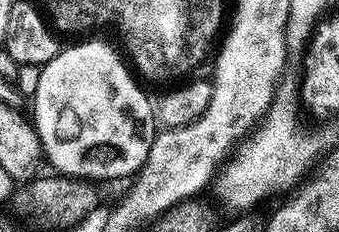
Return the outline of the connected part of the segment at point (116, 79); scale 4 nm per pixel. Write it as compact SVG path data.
M83 40L72 48L60 47L57 58L40 67L33 97L33 123L46 163L48 160L60 176L90 182L119 180L122 176L131 178L149 158L149 150L157 135L157 112L153 100L139 89L138 82L131 77L132 69L123 65L125 60L120 49L114 46L103 40Z

